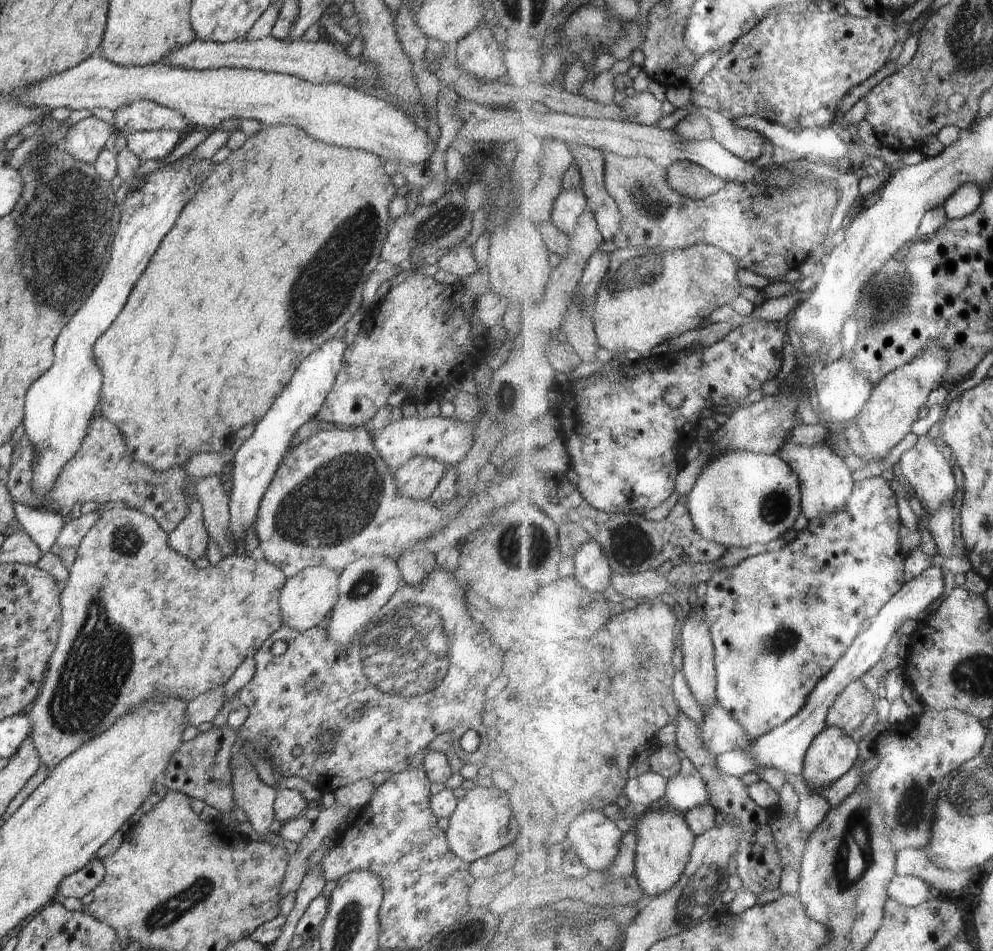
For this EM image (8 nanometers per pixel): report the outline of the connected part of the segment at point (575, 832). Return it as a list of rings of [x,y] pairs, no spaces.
[[[597,809],[584,812],[571,824],[568,838],[585,866],[595,872],[608,872],[621,854],[625,833],[614,820]]]

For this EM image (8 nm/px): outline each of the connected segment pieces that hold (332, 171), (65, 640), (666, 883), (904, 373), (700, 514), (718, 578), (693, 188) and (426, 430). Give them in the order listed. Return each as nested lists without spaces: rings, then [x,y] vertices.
[[[276,125],[248,137],[242,148],[232,151],[224,162],[216,165],[216,170],[206,180],[200,182],[192,201],[185,204],[174,227],[132,288],[124,309],[92,350],[103,377],[101,416],[118,428],[133,460],[153,472],[164,473],[175,467],[183,468],[192,456],[226,450],[238,430],[264,419],[296,370],[312,352],[343,334],[348,321],[361,308],[364,286],[381,260],[380,254],[389,232],[386,226],[390,218],[389,204],[396,196],[396,188],[380,162],[378,156],[362,150],[320,144],[299,127]]]
[[[117,506],[107,512],[101,512],[96,524],[90,528],[90,531],[80,542],[76,560],[69,570],[70,578],[68,578],[67,584],[62,587],[59,601],[62,615],[56,649],[50,656],[42,689],[33,701],[32,710],[28,714],[32,724],[32,731],[29,735],[31,746],[36,750],[41,765],[45,765],[50,771],[62,760],[77,752],[87,741],[101,736],[116,721],[122,719],[122,716],[142,705],[143,701],[150,701],[155,695],[171,697],[187,704],[211,689],[224,687],[238,666],[244,660],[253,658],[262,644],[283,626],[279,610],[279,597],[287,577],[276,564],[265,559],[258,562],[245,555],[231,555],[224,557],[215,566],[207,565],[204,569],[198,569],[194,563],[169,546],[168,532],[164,532],[154,518],[131,507],[120,508]]]
[[[659,802],[640,816],[638,833],[637,880],[648,896],[660,897],[677,888],[685,876],[698,836],[690,829],[686,814],[660,807]]]
[[[934,343],[913,363],[886,376],[875,388],[873,396],[857,420],[865,443],[882,459],[912,433],[914,422],[920,418],[922,406],[930,400],[930,394],[944,384],[951,360],[951,351],[941,343]]]
[[[745,451],[718,455],[700,476],[692,495],[688,497],[688,506],[700,535],[711,542],[737,548],[750,548],[751,545],[770,543],[781,537],[780,534],[794,529],[796,520],[802,516],[801,477],[780,455]]]
[[[881,476],[858,481],[855,484],[853,496],[849,499],[849,507],[846,511],[838,512],[838,515],[817,519],[810,522],[808,528],[799,532],[799,535],[788,546],[782,549],[766,551],[762,556],[748,558],[738,566],[723,568],[714,573],[708,582],[707,599],[703,610],[704,621],[712,630],[713,640],[716,646],[717,663],[717,694],[719,704],[724,706],[742,724],[742,727],[756,741],[767,733],[773,732],[777,727],[782,727],[791,719],[794,719],[807,706],[809,699],[815,692],[818,684],[835,668],[838,660],[841,660],[846,652],[854,645],[862,630],[862,622],[869,619],[873,622],[884,610],[886,604],[893,600],[906,584],[906,558],[910,552],[902,552],[902,538],[900,538],[900,508],[896,485],[884,480]]]
[[[677,161],[668,170],[672,188],[693,200],[709,199],[727,188],[726,180],[691,161]]]
[[[400,418],[388,424],[373,438],[373,446],[386,467],[392,472],[400,469],[408,460],[415,457],[435,459],[444,465],[458,465],[473,446],[474,429],[461,421],[442,418]]]

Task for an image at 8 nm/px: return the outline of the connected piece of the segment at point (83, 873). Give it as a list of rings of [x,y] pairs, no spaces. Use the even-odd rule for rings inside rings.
[[[94,858],[79,872],[68,876],[60,882],[57,892],[64,897],[72,897],[81,900],[84,896],[94,891],[104,879],[105,869],[100,860]]]

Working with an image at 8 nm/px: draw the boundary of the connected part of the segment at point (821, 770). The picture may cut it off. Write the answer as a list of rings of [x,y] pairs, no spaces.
[[[830,726],[810,748],[804,772],[805,779],[818,788],[818,792],[822,792],[822,788],[828,789],[834,786],[838,780],[851,772],[858,765],[859,759],[861,759],[861,744],[854,742],[852,736],[846,734],[842,728]]]

